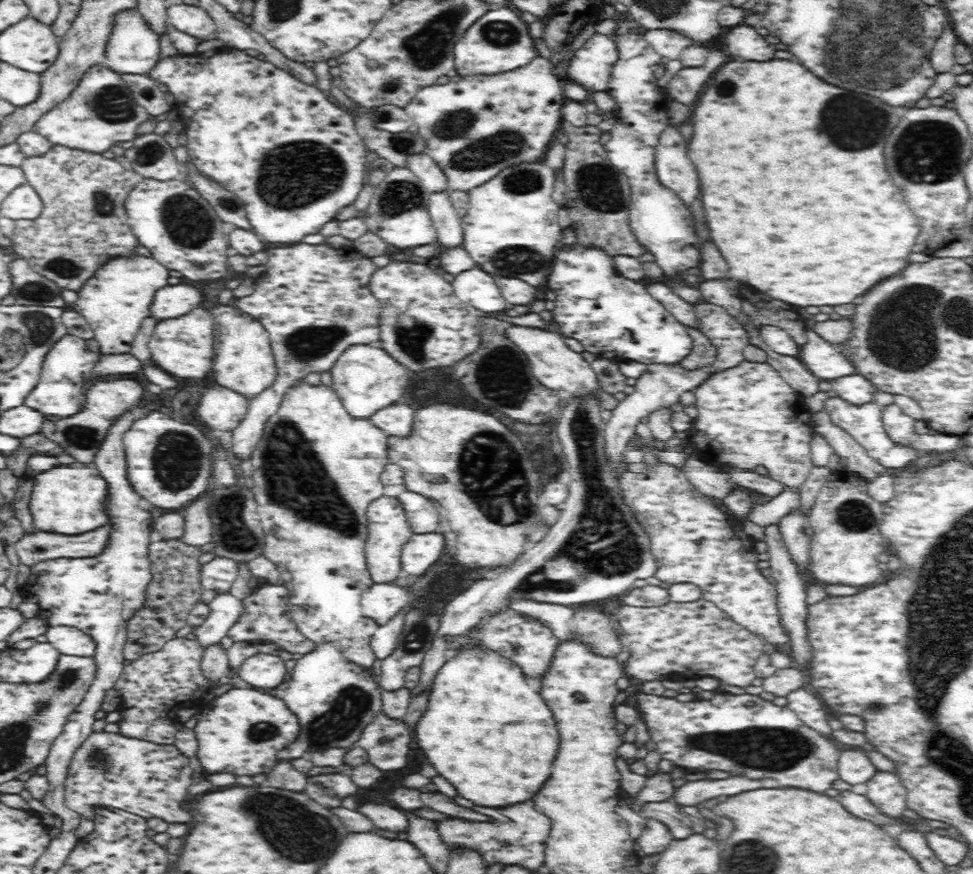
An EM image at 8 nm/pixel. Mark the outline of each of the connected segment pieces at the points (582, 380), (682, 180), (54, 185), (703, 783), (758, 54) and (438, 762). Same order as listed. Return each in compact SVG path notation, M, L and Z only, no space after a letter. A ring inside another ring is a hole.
M516 325L510 326L507 331L509 340L514 342L516 346L524 354L530 362L532 374L546 388L552 390L568 390L573 396L582 396L582 394L597 394L601 386L594 369L590 366L582 355L564 343L564 336L551 332L540 327L530 327Z
M668 125L655 148L655 172L659 182L673 190L687 205L698 196L698 174L686 156L686 140L678 128Z
M54 144L40 156L26 156L20 167L26 182L39 194L43 211L34 220L18 219L11 240L15 256L26 259L35 272L52 280L60 288L80 291L106 260L113 259L114 256L135 254L134 248L139 240L127 222L125 200L128 193L143 179L140 174L113 159L113 155Z
M732 776L726 780L696 780L686 782L680 788L676 788L671 800L681 806L700 805L704 800L716 798L716 796L734 796L746 790L762 788L760 780L750 780L746 776Z
M746 24L734 26L724 36L724 44L728 54L740 56L742 60L772 60L776 52L774 44L770 44L756 28Z
M460 648L439 668L431 688L428 708L416 726L416 742L438 774L452 782L462 798L476 802L477 808L500 810L500 806L510 807L537 795L550 777L550 765L557 758L559 734L550 707L526 683L521 668L489 648Z

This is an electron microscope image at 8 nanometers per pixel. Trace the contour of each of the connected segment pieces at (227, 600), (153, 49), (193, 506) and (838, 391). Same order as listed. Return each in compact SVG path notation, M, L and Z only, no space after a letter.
M229 592L216 596L209 602L211 611L204 622L194 630L197 641L203 648L220 642L228 634L232 625L245 611L243 600Z
M126 8L117 13L114 29L106 43L105 56L109 68L120 76L148 75L160 59L160 34L150 28L137 8Z
M204 495L189 503L186 507L182 542L194 548L211 542L212 521L208 515L208 497Z
M857 372L832 380L831 389L834 396L839 396L839 398L847 400L847 402L854 405L864 405L872 402L874 400L874 392L877 391L865 376Z

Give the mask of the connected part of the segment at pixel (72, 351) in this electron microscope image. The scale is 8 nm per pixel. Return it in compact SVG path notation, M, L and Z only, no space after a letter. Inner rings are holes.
M65 335L48 351L43 360L38 384L26 396L23 404L44 416L54 415L59 416L60 419L72 417L78 413L80 404L83 402L84 381L91 378L92 369L98 361L99 353L88 350L82 338Z

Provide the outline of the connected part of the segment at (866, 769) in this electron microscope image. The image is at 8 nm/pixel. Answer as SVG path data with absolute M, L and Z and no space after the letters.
M853 749L840 753L838 772L840 779L848 784L864 784L878 774L878 769L872 763L870 753Z

